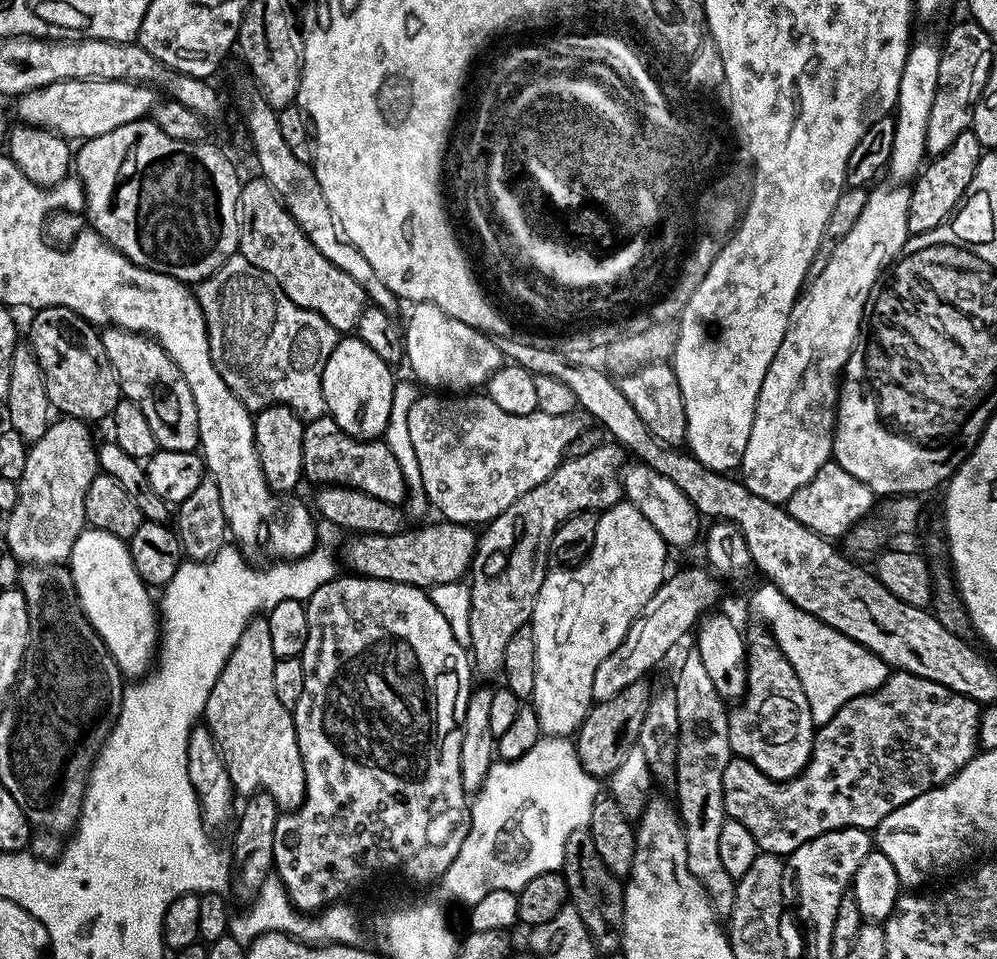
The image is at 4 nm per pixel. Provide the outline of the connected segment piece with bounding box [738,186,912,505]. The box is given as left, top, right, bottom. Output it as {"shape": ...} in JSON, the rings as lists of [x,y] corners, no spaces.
{"shape":[[[873,187],[869,191],[866,206],[858,217],[858,222],[854,222],[854,230],[850,230],[846,238],[836,241],[830,262],[822,266],[822,274],[811,277],[810,283],[801,291],[792,308],[782,346],[778,346],[778,354],[774,354],[774,362],[770,362],[766,378],[762,378],[762,390],[758,394],[754,422],[750,426],[750,442],[746,442],[746,454],[742,454],[738,469],[744,485],[758,494],[758,498],[783,505],[792,497],[794,490],[802,490],[802,486],[806,486],[806,482],[810,482],[810,478],[814,478],[814,474],[818,474],[818,470],[822,470],[822,466],[832,460],[838,381],[853,346],[860,338],[868,297],[871,296],[872,289],[881,283],[889,265],[903,253],[904,243],[910,235],[908,211],[911,187],[892,187],[896,188]]]}

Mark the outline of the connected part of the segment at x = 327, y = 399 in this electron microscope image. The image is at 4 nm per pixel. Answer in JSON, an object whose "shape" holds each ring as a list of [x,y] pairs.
{"shape":[[[358,338],[337,339],[334,350],[329,352],[322,370],[322,394],[327,415],[346,434],[357,440],[375,440],[387,430],[392,404],[393,369],[366,342]]]}

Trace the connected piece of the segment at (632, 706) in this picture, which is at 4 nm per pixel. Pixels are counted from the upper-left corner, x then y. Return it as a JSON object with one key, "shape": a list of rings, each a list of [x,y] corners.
{"shape":[[[639,683],[630,685],[614,698],[589,707],[586,718],[576,729],[574,745],[577,757],[592,777],[606,778],[611,772],[618,770],[618,766],[622,766],[624,753],[636,744],[636,735],[638,730],[642,730],[642,718],[653,694],[651,687],[642,687]]]}

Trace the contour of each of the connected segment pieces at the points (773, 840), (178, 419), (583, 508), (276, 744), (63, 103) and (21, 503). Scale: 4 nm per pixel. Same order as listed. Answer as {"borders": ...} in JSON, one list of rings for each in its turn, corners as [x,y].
{"borders":[[[[893,671],[880,688],[846,702],[837,710],[834,718],[830,718],[830,722],[821,724],[816,728],[816,736],[812,739],[812,756],[808,760],[808,765],[792,780],[783,782],[771,780],[769,776],[762,774],[762,770],[758,770],[758,766],[754,766],[749,760],[744,760],[741,756],[733,756],[730,762],[726,762],[726,774],[722,774],[722,794],[724,795],[724,811],[727,819],[736,820],[742,826],[746,826],[746,830],[750,830],[760,852],[770,852],[781,858],[787,858],[791,852],[798,850],[798,846],[802,846],[827,832],[843,828],[874,830],[880,825],[882,818],[886,818],[886,814],[898,810],[898,806],[906,806],[906,802],[918,798],[918,794],[929,792],[931,788],[945,784],[950,778],[954,778],[954,774],[961,772],[971,762],[978,751],[981,711],[981,705],[975,704],[968,696],[958,694],[938,682],[930,682],[930,678],[918,678],[909,672]]],[[[105,327],[100,332],[106,354],[116,371],[123,399],[133,400],[146,414],[150,430],[154,430],[157,445],[163,450],[197,451],[200,443],[198,434],[198,410],[194,410],[194,394],[186,386],[182,370],[150,336],[128,332],[125,328]]],[[[604,442],[600,448],[590,451],[581,457],[565,459],[563,464],[557,466],[554,474],[546,478],[534,490],[522,494],[514,506],[502,510],[498,518],[488,521],[486,527],[479,533],[476,542],[476,557],[472,559],[470,569],[470,660],[475,671],[484,676],[492,676],[504,667],[504,651],[506,642],[518,634],[520,628],[525,627],[532,619],[532,607],[536,595],[546,575],[546,568],[536,564],[536,555],[551,541],[553,534],[562,522],[580,512],[595,513],[597,510],[614,508],[622,500],[622,464],[616,461],[618,448],[615,443]]],[[[267,619],[251,620],[246,630],[242,630],[242,638],[238,638],[230,658],[220,669],[220,680],[214,682],[214,690],[210,690],[202,720],[224,756],[233,789],[239,795],[241,792],[241,797],[247,798],[252,793],[265,792],[280,810],[295,810],[305,798],[304,763],[298,750],[293,713],[286,706],[282,706],[282,702],[278,702],[278,693],[274,691],[274,666],[277,659]]],[[[63,80],[30,90],[15,101],[20,124],[56,132],[69,142],[98,138],[98,134],[110,134],[110,130],[118,130],[118,126],[126,126],[126,122],[143,120],[157,103],[155,87],[117,80]]],[[[56,418],[48,425],[46,434],[28,449],[26,470],[18,482],[20,497],[12,511],[7,513],[2,537],[9,550],[21,565],[55,564],[63,565],[71,561],[74,542],[78,534],[86,527],[86,490],[98,474],[98,448],[92,445],[92,436],[88,433],[89,425],[83,420]]]]}

